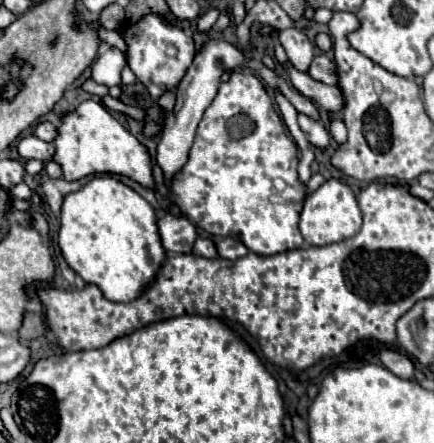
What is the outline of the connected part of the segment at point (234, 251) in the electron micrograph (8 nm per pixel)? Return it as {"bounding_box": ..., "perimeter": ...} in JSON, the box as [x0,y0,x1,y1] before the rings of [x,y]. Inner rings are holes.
{"bounding_box":[217,238,249,260],"perimeter":[[[219,238],[217,240],[217,252],[221,258],[227,258],[227,260],[243,258],[249,254],[247,246],[243,246],[243,242],[239,242],[237,238]]]}

